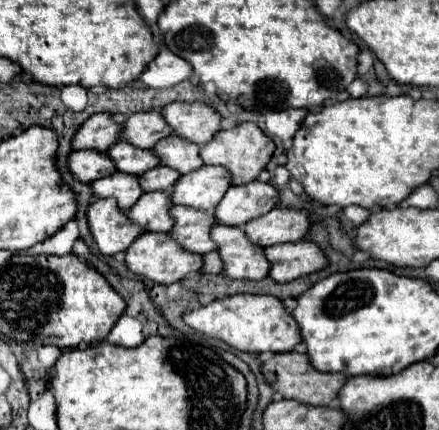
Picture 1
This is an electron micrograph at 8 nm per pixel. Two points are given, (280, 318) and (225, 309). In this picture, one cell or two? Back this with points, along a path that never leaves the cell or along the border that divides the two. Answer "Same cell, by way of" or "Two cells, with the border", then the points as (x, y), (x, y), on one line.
Same cell, by way of (256, 323), (244, 327), (225, 310)

